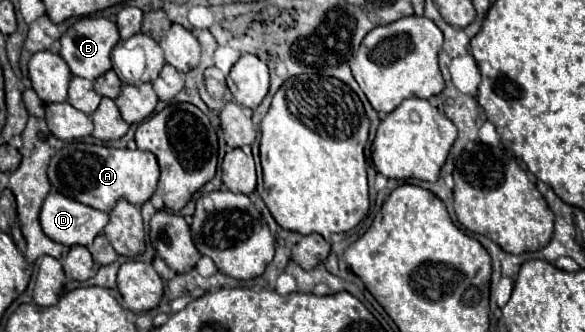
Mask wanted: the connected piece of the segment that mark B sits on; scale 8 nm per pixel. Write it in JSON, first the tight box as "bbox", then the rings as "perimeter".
{"bbox":[60,17,120,81],"perimeter":[[[82,17],[60,37],[60,43],[62,43],[60,55],[76,77],[94,81],[96,77],[100,77],[102,73],[106,73],[112,67],[110,51],[118,41],[120,41],[120,35],[118,35],[116,23],[112,23],[106,17]]]}

